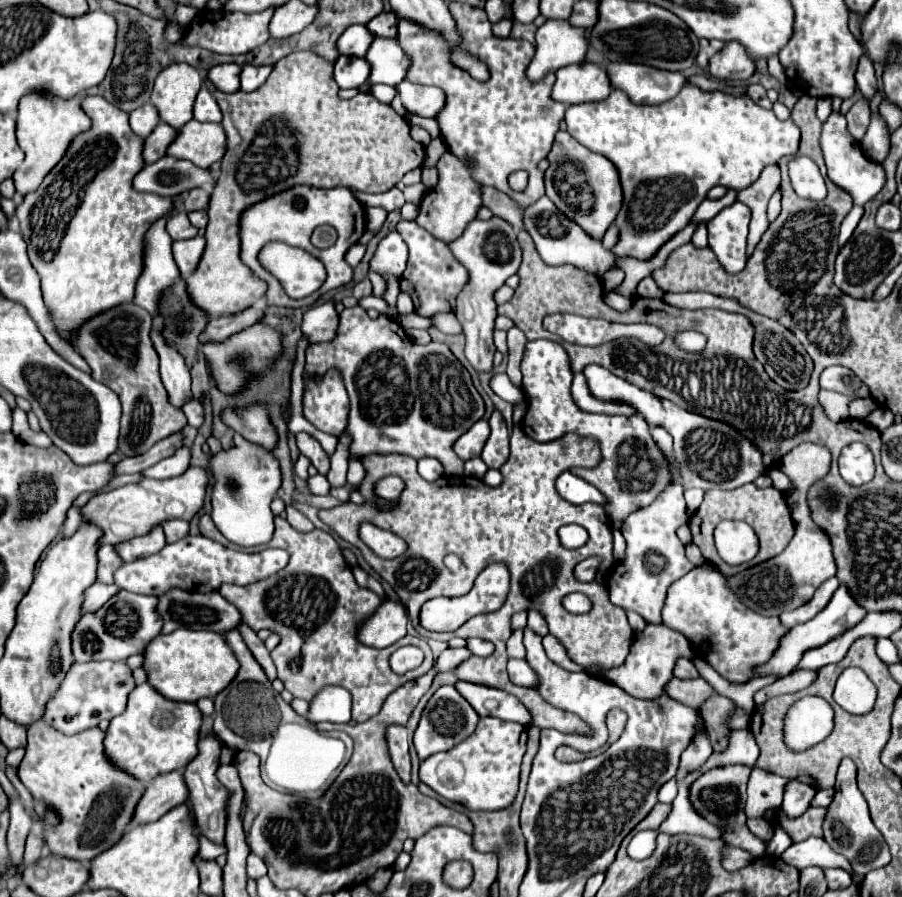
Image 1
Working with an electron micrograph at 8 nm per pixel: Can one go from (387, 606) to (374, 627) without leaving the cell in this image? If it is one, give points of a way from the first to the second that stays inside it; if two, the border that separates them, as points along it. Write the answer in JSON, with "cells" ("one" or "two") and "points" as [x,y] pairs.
{"cells":"one","points":[[384,619]]}

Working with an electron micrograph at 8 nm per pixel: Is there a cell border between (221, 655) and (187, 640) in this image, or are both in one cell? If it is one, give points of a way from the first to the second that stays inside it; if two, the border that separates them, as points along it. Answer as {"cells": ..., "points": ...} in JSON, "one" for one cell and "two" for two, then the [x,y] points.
{"cells":"one","points":[[194,649]]}

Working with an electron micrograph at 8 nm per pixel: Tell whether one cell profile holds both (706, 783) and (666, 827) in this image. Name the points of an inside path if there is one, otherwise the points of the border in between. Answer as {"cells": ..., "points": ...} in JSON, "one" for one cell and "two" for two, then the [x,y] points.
{"cells":"two","points":[[697,775],[689,788],[690,803],[695,809],[695,814],[702,816],[703,820],[707,821],[707,824],[711,824],[711,826],[719,829]]}

